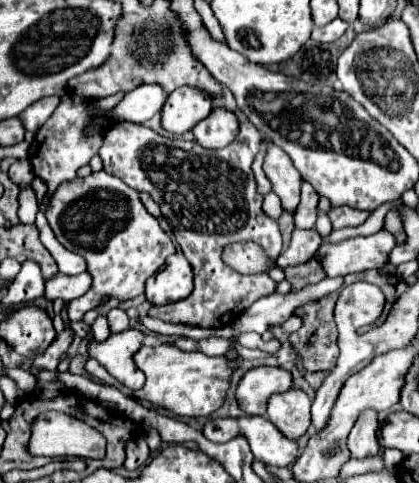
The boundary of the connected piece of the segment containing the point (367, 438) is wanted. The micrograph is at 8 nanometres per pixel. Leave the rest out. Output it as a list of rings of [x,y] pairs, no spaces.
[[[365,410],[355,426],[349,432],[347,438],[347,446],[351,452],[351,458],[369,458],[369,456],[377,456],[379,452],[379,442],[377,442],[377,412],[373,410]]]

